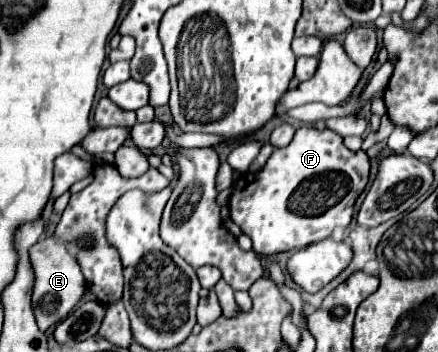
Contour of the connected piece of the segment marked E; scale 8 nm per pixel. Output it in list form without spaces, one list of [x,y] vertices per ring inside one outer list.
[[[42,237],[38,243],[30,247],[28,255],[34,271],[34,285],[32,285],[34,317],[40,331],[48,331],[52,325],[64,321],[68,313],[76,307],[86,289],[86,279],[80,271],[78,261],[68,253],[66,245],[62,241],[56,241],[54,237]]]

